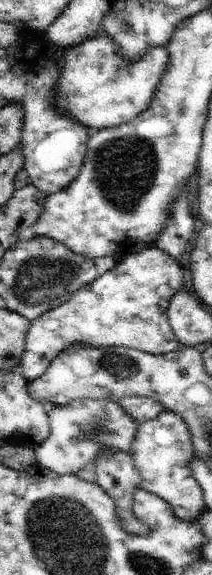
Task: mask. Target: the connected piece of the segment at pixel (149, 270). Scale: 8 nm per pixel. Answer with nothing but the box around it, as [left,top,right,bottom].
[19,247,185,380]

